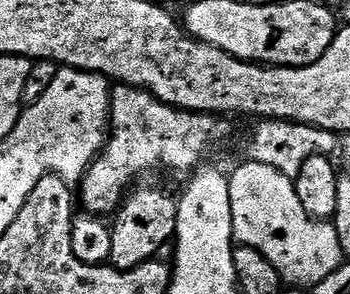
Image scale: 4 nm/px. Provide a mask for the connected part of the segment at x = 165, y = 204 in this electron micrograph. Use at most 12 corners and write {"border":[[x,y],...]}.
{"border":[[137,187],[112,215],[109,266],[131,271],[173,240],[178,199]]}

